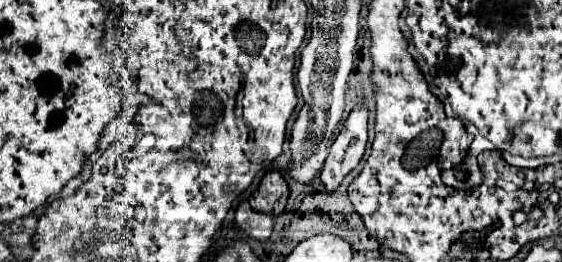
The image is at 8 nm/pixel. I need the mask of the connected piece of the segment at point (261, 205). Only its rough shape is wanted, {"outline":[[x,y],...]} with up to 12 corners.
{"outline":[[270,170],[248,202],[256,212],[284,212],[288,184]]}

